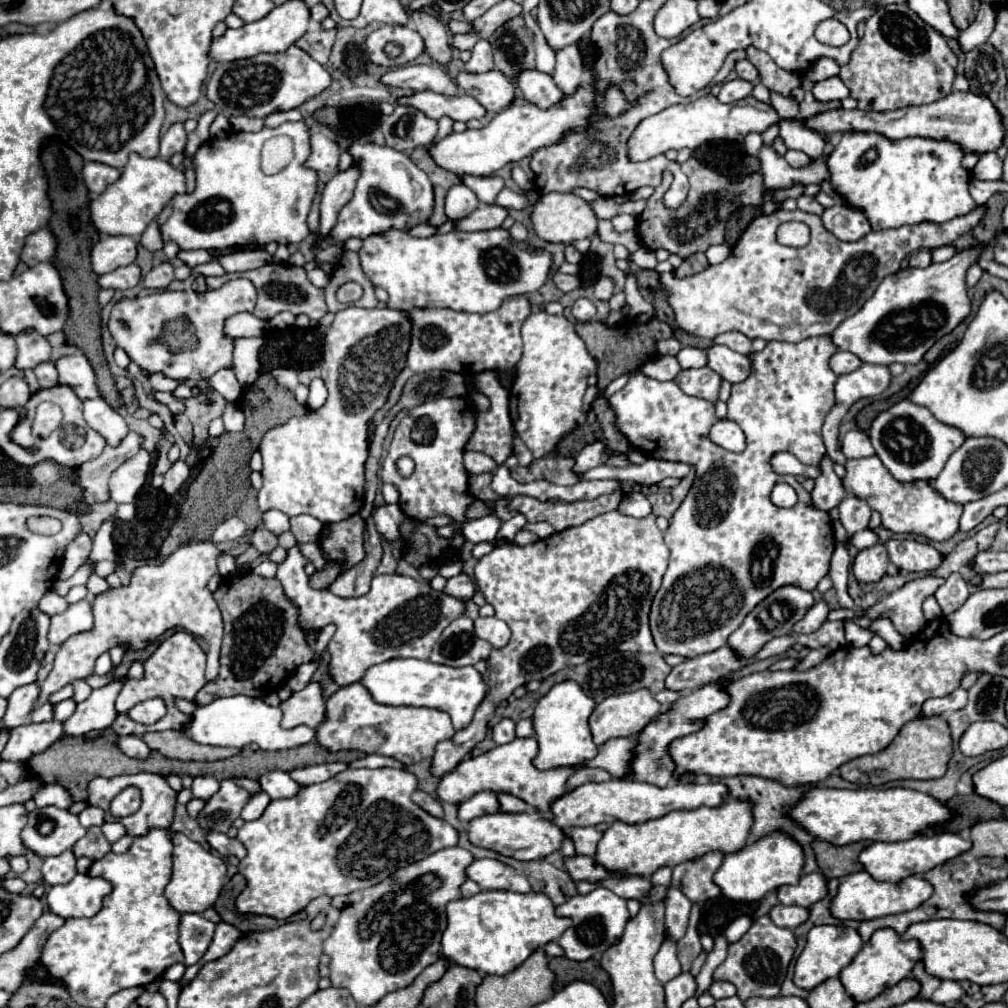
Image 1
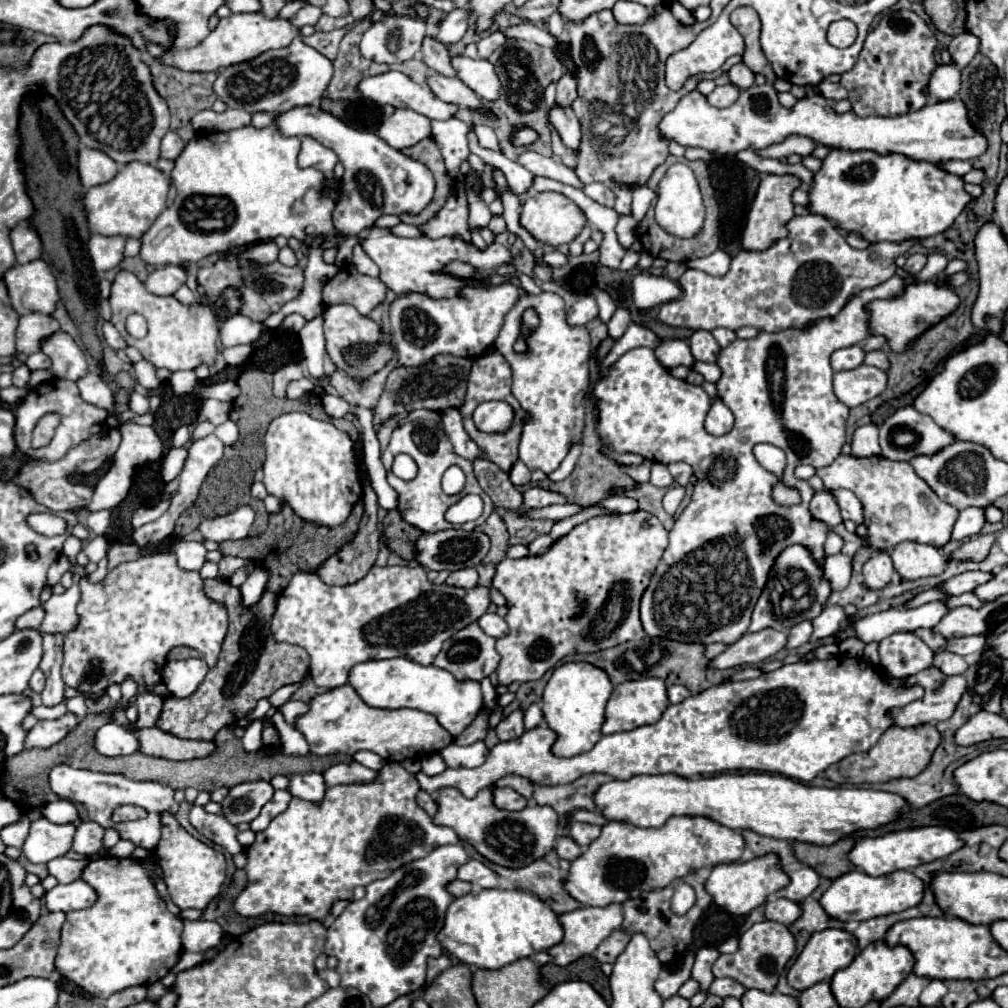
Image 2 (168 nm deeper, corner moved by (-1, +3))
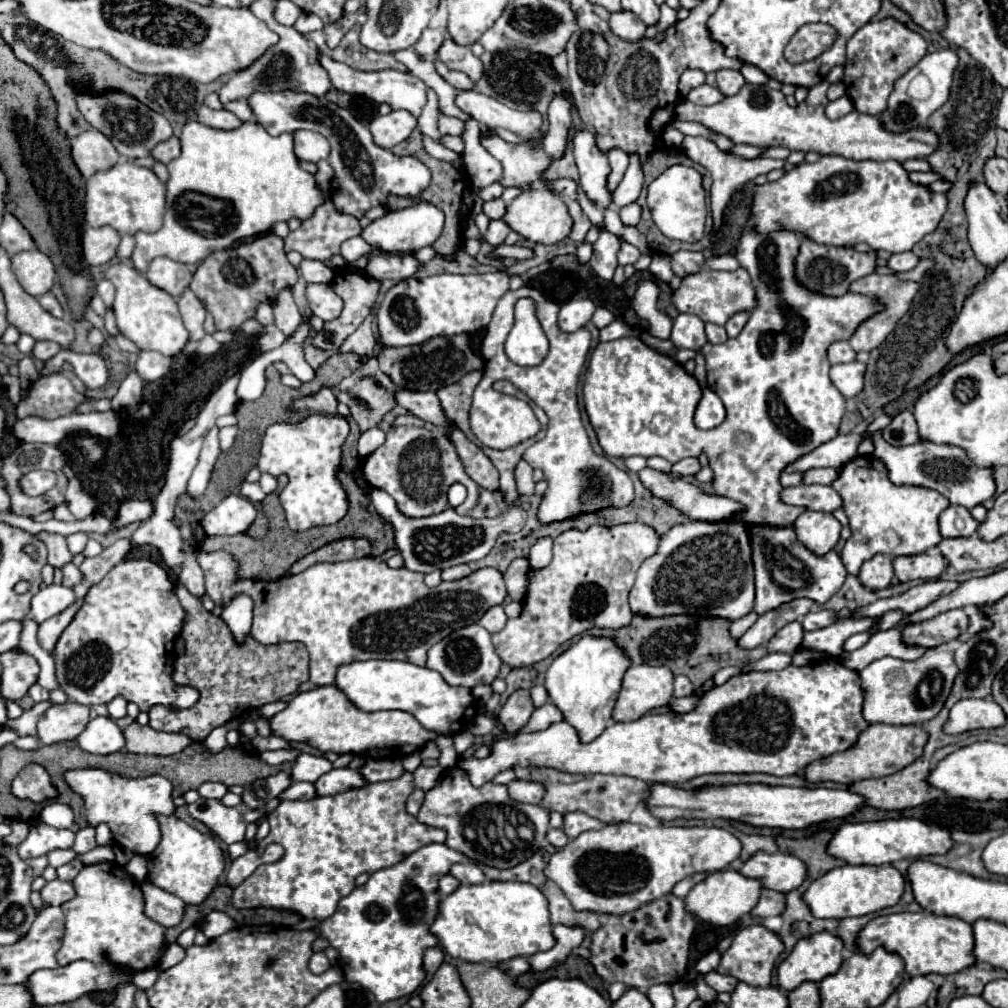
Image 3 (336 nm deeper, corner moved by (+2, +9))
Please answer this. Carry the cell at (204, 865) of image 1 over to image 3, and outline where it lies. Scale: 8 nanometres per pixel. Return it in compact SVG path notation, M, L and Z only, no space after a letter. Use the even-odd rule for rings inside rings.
M157 814L161 826L161 842L147 856L149 860L149 882L179 896L185 904L201 904L211 890L217 886L217 878L225 868L223 852L211 834L201 834L177 816Z

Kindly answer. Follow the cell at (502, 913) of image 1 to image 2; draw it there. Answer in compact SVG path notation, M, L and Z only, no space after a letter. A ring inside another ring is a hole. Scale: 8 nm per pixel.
M480 890L452 900L438 942L462 964L496 970L562 942L562 924L548 904L524 890Z

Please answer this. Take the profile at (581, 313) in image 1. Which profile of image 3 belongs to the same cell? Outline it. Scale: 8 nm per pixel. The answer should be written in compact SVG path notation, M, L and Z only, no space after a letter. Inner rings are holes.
M575 297L561 305L559 328L563 332L575 332L583 328L595 312L595 304L589 298Z

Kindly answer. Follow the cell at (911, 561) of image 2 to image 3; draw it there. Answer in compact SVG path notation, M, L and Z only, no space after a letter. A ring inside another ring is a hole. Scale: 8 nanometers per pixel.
M921 552L913 556L897 556L893 558L895 578L899 582L909 582L915 578L933 580L945 568L945 558L939 552Z

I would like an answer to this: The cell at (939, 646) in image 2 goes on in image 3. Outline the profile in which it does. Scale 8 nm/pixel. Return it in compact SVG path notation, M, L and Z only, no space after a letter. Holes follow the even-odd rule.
M949 644L929 648L923 658L913 662L889 656L873 660L859 672L861 686L865 690L863 716L871 724L921 724L925 720L931 720L943 708L957 674L959 668L955 666L953 650Z

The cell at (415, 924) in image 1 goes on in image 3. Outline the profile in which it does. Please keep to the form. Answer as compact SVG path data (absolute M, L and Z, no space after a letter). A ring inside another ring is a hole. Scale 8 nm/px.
M427 844L417 852L405 856L395 866L373 872L363 886L355 888L349 896L339 900L335 914L325 918L319 924L319 930L321 938L329 940L329 944L337 948L339 966L347 982L357 982L359 986L371 990L379 1004L397 1000L401 996L409 996L423 984L425 980L423 952L429 946L439 944L439 940L429 932L431 924L439 914L439 902L441 902L439 878L445 876L455 862L467 862L467 856L449 848L447 844Z

